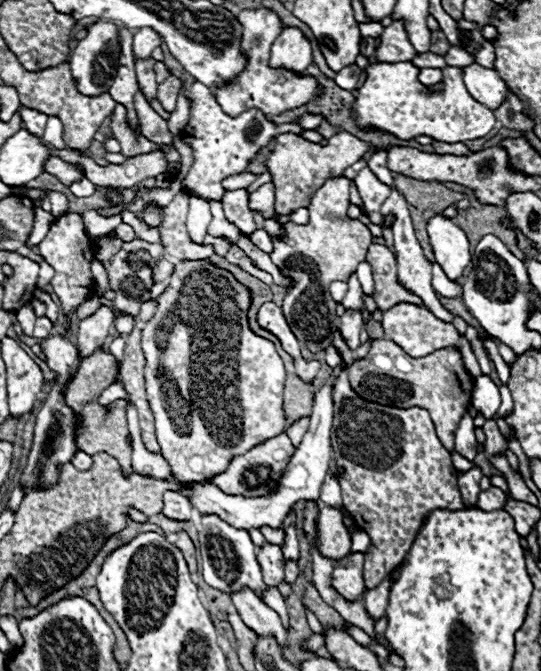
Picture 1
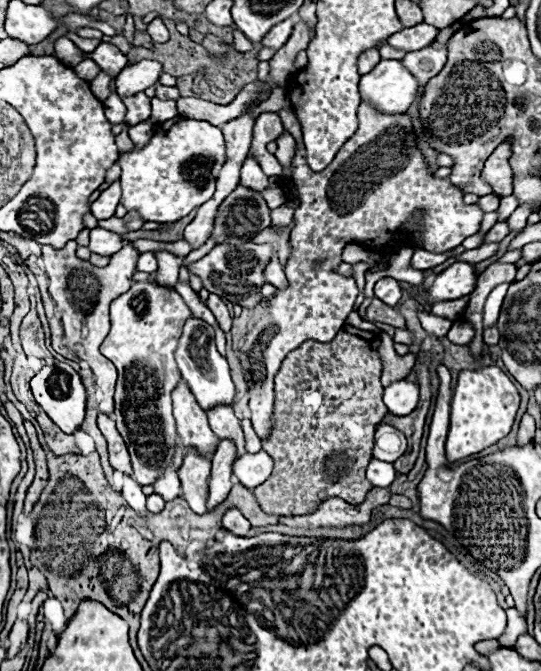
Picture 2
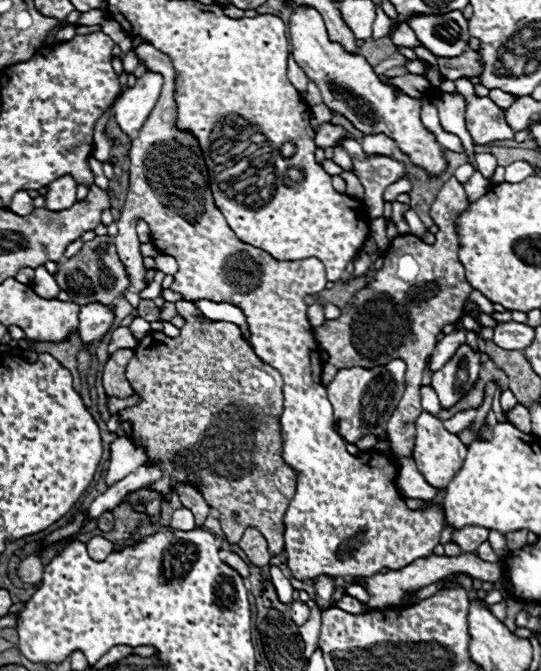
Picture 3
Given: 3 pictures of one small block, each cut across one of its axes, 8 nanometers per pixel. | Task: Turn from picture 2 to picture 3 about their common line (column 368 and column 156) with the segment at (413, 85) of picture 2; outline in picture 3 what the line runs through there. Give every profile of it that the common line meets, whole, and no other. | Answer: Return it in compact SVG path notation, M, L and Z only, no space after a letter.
M146 72L116 100L114 118L126 134L136 136L136 132L142 128L160 98L162 84L164 78L158 72Z

